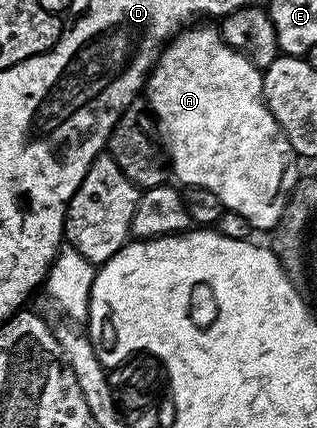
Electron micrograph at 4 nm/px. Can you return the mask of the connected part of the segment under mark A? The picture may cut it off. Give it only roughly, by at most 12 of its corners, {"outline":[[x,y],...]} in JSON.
{"outline":[[215,25],[160,51],[147,109],[177,183],[253,231],[298,155]]}

